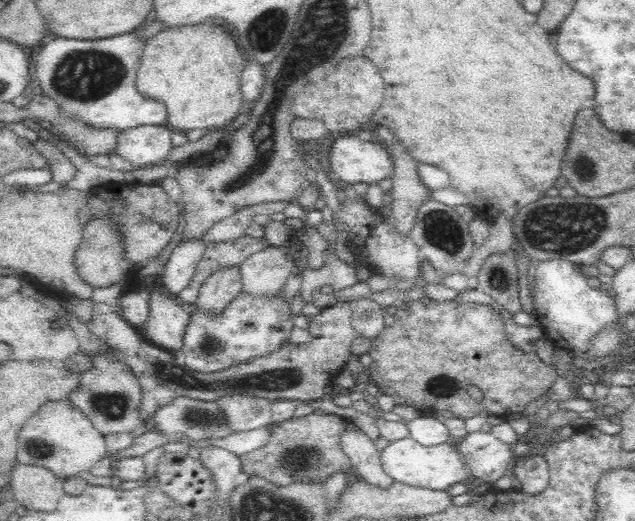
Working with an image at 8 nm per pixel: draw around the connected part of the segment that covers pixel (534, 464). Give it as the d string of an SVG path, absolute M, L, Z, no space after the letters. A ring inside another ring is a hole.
M546 456L516 457L510 472L521 482L522 489L531 496L541 493L549 485L549 464Z

